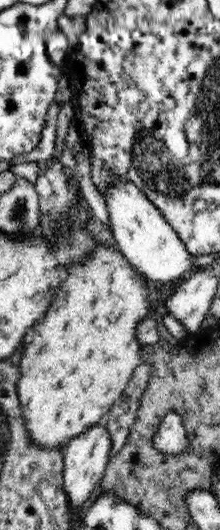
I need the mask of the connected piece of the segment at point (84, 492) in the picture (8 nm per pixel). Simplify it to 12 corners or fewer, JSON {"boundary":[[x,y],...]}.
{"boundary":[[103,419],[64,449],[71,513],[103,478],[111,435]]}

